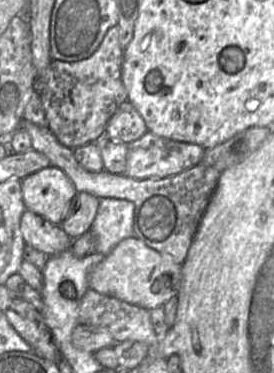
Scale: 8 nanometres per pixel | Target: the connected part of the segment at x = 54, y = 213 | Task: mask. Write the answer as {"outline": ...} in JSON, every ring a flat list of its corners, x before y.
{"outline":[[48,166,24,177,21,179,21,187,26,209,56,225,61,225,66,218,71,201,78,193,68,176,55,166]]}

